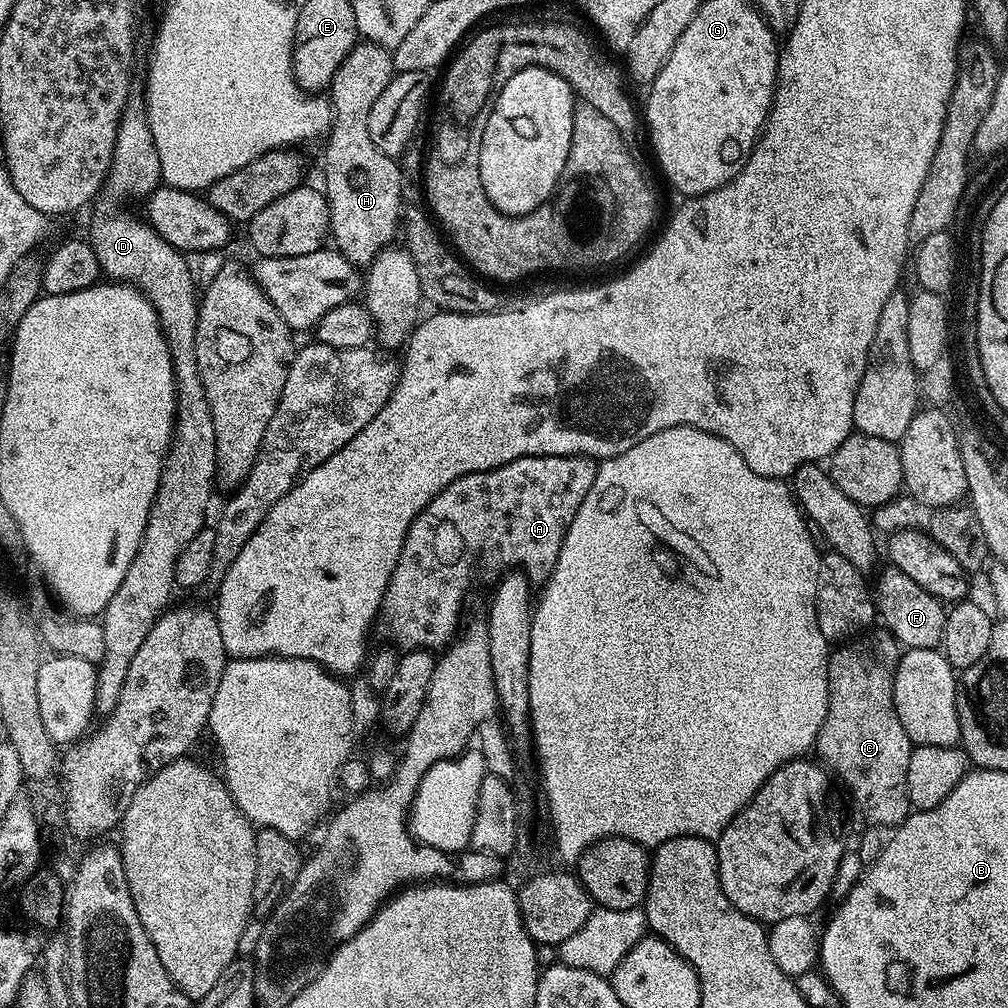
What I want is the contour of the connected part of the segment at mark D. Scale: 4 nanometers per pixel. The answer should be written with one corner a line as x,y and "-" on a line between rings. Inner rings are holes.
106,201
104,208
98,209
92,220
90,243
100,263
101,273
109,281
139,288
158,314
160,329
168,340
176,379
176,427
172,429
172,444
164,459
158,494
152,503
138,554
134,554
134,562
130,562
130,570
126,570
126,578
122,578
118,594
110,598
102,613
104,656
96,674
96,710
100,714
114,710
124,689
130,662
134,662
134,654
138,654
138,646
142,646
146,634
150,634
156,621
169,607
168,599
176,588
174,566
178,566
178,554
186,550
194,534
205,528
204,515
208,512
216,479
214,423
195,360
196,280
188,265
189,257
170,246
166,238
159,236
137,216
120,212
114,201

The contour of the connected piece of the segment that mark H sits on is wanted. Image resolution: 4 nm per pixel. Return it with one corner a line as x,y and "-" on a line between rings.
367,42
357,43
355,48
350,50
350,54
342,62
342,66
338,66
338,70
334,74
330,85
330,103
332,105
332,127
327,133
326,141
328,145
324,148
324,184
322,183
323,191
328,197
328,223
330,225
331,239
336,239
334,243
335,251
341,252
351,264
357,266
367,266
372,263
373,258
393,243
392,240
397,239
398,225
402,220
402,201
400,199
400,191
403,190
402,178
399,176
399,166
393,157
382,154
382,150
378,150
378,146
374,146
374,141
370,138
370,106
374,106
374,102
378,102
378,94
382,94
382,90
386,90
386,86
391,82
394,75
392,67
392,52
387,48
381,48
379,44
369,44

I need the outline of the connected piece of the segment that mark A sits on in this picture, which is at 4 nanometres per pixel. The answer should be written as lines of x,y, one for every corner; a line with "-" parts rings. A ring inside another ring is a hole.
523,456
488,472
471,472
450,482
450,486
442,489
414,518
386,586
382,624
384,620
392,635
391,643
404,650
447,648
461,627
464,595
479,560
488,568
519,570
532,582
547,580
558,562
566,530
570,530
574,514
578,514
582,498
586,498
590,486
594,486
597,467
597,461
587,456

